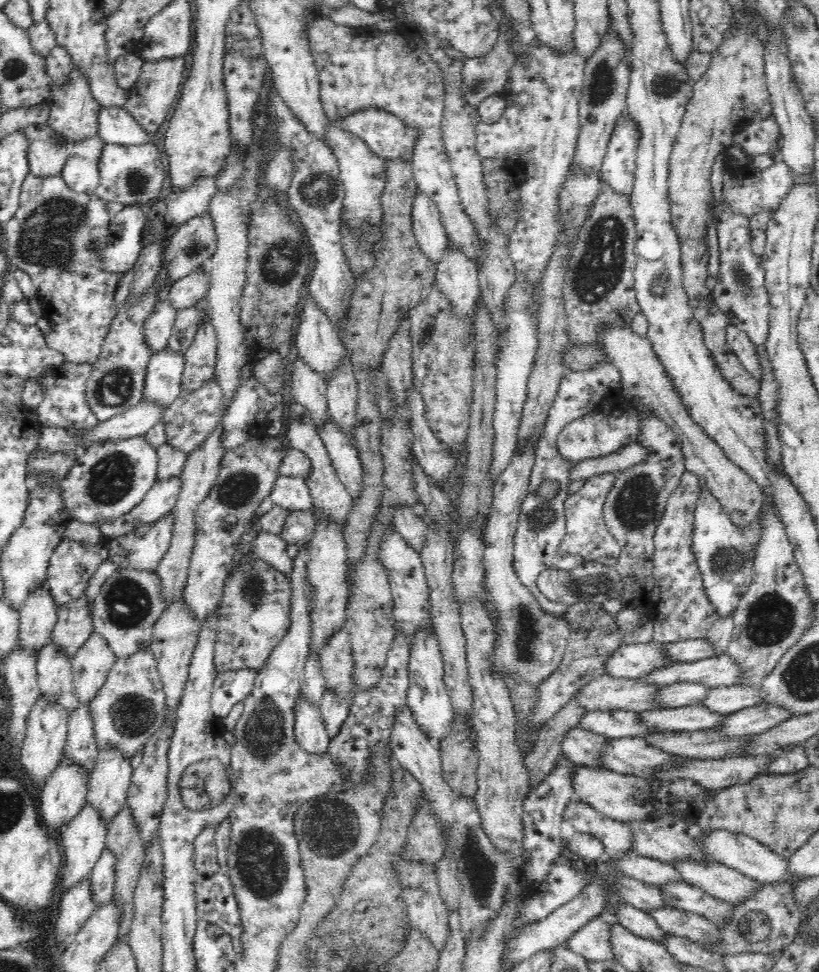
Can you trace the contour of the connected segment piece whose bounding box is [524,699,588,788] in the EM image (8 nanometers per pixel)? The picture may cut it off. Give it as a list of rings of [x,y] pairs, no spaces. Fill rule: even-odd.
[[[572,699],[571,702],[568,702],[568,704],[562,707],[562,710],[558,710],[558,712],[556,712],[550,720],[547,720],[538,730],[533,750],[524,757],[524,765],[526,765],[526,769],[528,769],[529,785],[532,786],[532,788],[540,784],[546,776],[553,772],[554,762],[558,756],[562,754],[560,746],[561,740],[572,727],[579,726],[580,719],[583,717],[583,714],[587,712],[588,710],[578,705],[576,699]]]

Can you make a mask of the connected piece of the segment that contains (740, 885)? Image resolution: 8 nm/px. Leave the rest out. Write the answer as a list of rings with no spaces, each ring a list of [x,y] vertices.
[[[678,859],[671,866],[681,880],[732,905],[752,898],[761,887],[749,876],[710,859]]]

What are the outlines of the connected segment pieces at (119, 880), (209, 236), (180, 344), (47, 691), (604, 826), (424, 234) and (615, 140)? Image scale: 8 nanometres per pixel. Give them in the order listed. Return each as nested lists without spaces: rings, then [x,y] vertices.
[[[126,806],[114,816],[114,820],[107,826],[107,837],[105,842],[107,848],[116,858],[115,862],[115,885],[113,888],[113,900],[121,904],[122,920],[119,921],[119,931],[117,940],[122,940],[124,936],[130,932],[130,924],[132,924],[132,913],[134,909],[134,892],[138,886],[138,878],[140,876],[140,868],[144,856],[146,856],[143,840],[140,838],[138,827],[136,826],[134,817],[131,815],[130,809]]]
[[[208,210],[169,235],[162,259],[168,280],[174,283],[198,271],[200,265],[210,262],[217,249],[215,228]]]
[[[195,306],[177,310],[167,348],[172,352],[185,352],[206,317],[208,317],[207,311],[197,310]]]
[[[47,644],[37,658],[38,689],[48,703],[61,704],[70,715],[80,702],[75,696],[72,659],[66,657],[56,644]]]
[[[572,798],[563,818],[571,823],[576,832],[588,833],[600,840],[610,860],[633,848],[632,829],[598,812],[588,803]]]
[[[419,191],[415,197],[412,229],[421,251],[436,265],[447,251],[449,236],[441,222],[439,209],[430,196]]]
[[[625,111],[617,118],[611,134],[608,152],[602,162],[601,178],[608,181],[612,191],[618,195],[631,196],[641,140],[640,128]]]

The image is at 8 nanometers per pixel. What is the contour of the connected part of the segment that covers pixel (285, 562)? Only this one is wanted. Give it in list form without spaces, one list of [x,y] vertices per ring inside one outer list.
[[[261,530],[251,542],[250,550],[252,556],[274,565],[284,575],[291,573],[293,558],[287,553],[287,542],[280,535]]]

